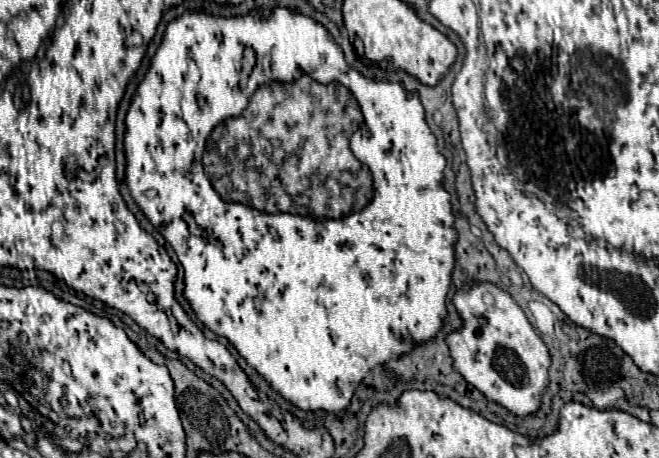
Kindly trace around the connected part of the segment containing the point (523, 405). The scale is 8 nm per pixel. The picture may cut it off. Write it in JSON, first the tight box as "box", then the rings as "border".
{"box":[445,284,549,414],"border":[[[463,284],[453,296],[453,306],[463,322],[459,330],[445,336],[455,370],[513,414],[533,414],[541,404],[541,390],[549,384],[549,352],[523,310],[497,284]]]}

